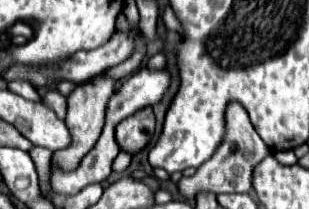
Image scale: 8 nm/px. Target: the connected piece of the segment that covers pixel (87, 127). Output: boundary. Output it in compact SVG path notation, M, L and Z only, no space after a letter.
M96 79L92 83L86 85L78 85L70 95L68 95L68 115L66 115L66 127L72 135L72 143L70 147L66 147L64 151L56 151L52 157L52 167L56 169L64 169L64 171L72 171L78 167L78 163L82 161L82 157L94 147L94 143L100 137L100 131L104 127L104 111L106 111L106 103L112 97L112 93L116 91L116 81L112 79Z

